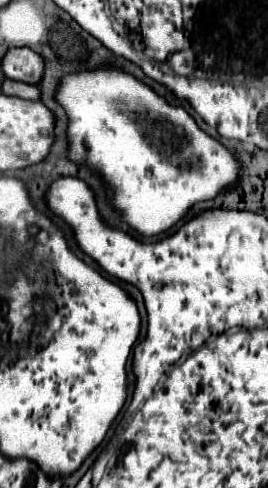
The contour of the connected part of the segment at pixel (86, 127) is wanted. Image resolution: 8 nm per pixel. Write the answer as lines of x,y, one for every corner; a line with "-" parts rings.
121,70
67,74
67,82
63,82
57,92
57,102
69,116
69,160
87,164
101,174
111,188
113,208
121,212
121,220
145,236
165,232
179,222
193,204
219,196
227,184
239,178
239,162
233,152
199,130
183,106
171,106
131,74
123,74

